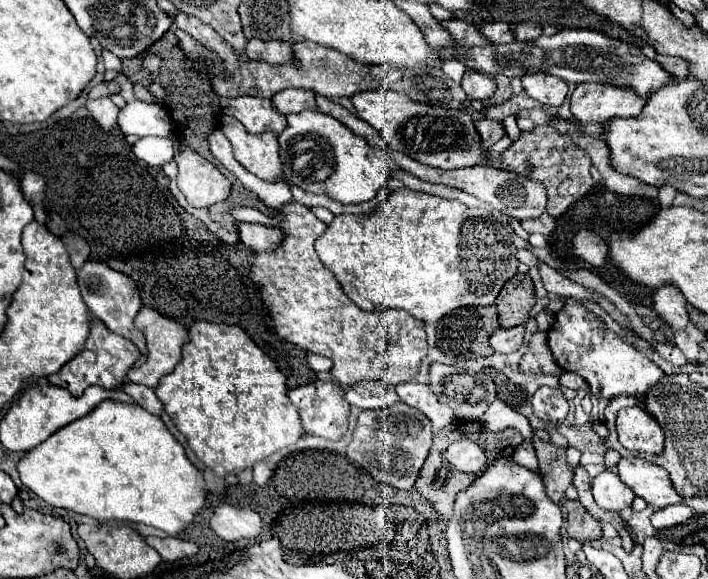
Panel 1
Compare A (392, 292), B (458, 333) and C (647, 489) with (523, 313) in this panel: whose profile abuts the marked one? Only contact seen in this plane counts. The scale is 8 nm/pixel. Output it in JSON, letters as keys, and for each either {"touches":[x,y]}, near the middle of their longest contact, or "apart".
{"A":{"touches":[503,286]},"B":{"touches":[497,315]},"C":"apart"}

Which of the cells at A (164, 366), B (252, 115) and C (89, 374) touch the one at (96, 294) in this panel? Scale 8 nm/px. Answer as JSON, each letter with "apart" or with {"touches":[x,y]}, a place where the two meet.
{"A":{"touches":[140,330]},"B":"apart","C":{"touches":[117,333]}}

